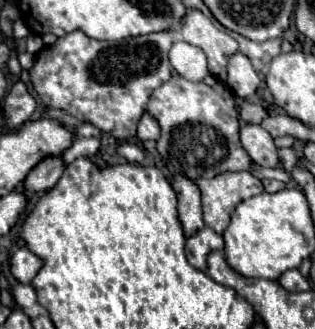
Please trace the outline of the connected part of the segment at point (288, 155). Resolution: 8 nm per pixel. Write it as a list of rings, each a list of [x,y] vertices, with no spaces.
[[[281,148],[279,150],[279,160],[281,160],[285,172],[291,172],[293,166],[299,162],[299,156],[297,156],[297,152],[293,148]]]

